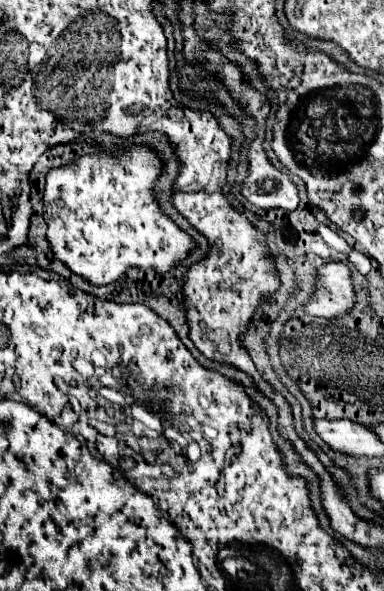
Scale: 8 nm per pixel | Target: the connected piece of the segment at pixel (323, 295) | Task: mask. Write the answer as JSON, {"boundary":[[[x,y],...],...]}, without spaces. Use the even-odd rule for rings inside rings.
{"boundary":[[[330,262],[318,270],[318,290],[314,298],[304,306],[312,316],[334,320],[340,314],[348,314],[356,304],[356,290],[352,290],[352,274],[346,264]]]}

